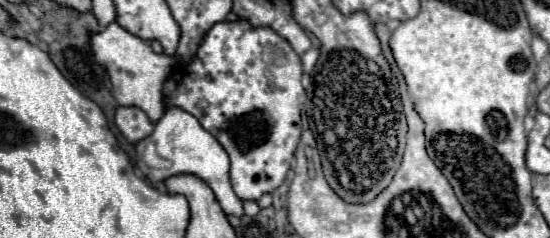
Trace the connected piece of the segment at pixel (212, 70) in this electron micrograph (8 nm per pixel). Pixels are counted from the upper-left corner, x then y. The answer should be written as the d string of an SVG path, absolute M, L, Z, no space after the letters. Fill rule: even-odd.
M247 21L217 23L201 41L195 59L179 67L163 87L165 105L177 105L195 115L227 151L231 159L231 183L243 201L259 201L263 193L275 191L287 177L293 153L301 137L301 57L269 27L251 27ZM205 101L205 107L199 103Z

